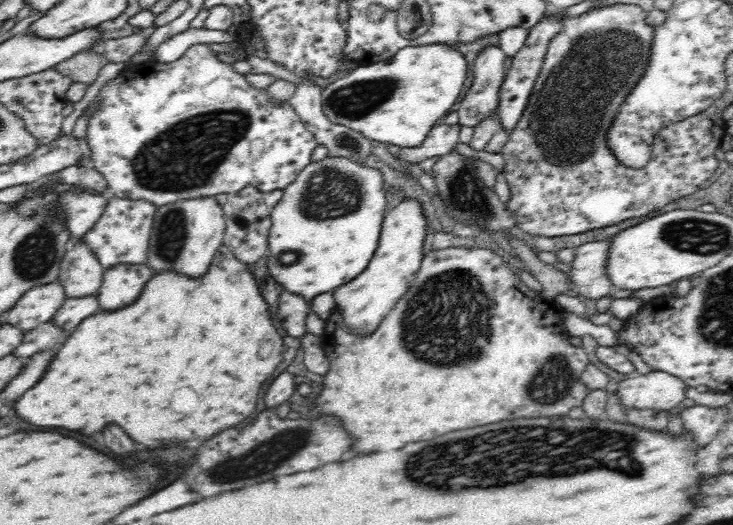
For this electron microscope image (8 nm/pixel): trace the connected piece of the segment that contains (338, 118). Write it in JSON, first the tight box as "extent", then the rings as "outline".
{"extent":[321,41,468,148],"outline":[[[444,41],[401,48],[390,60],[374,64],[360,64],[347,75],[330,83],[321,92],[323,113],[330,122],[360,132],[370,140],[377,140],[394,146],[414,148],[422,146],[428,132],[444,116],[464,90],[468,80],[468,68],[464,56],[446,46]]]}

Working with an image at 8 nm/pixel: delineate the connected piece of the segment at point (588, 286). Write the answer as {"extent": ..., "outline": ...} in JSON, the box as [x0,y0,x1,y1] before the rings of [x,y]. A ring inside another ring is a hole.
{"extent":[566,241,614,298],"outline":[[[609,241],[589,242],[574,249],[574,260],[566,272],[570,278],[569,293],[586,298],[602,298],[614,290],[606,274]]]}

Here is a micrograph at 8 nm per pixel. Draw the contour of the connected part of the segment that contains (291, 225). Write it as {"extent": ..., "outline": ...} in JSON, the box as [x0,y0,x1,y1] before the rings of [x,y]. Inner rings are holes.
{"extent":[265,155,386,305],"outline":[[[327,155],[320,162],[308,164],[296,180],[283,188],[280,201],[271,208],[272,224],[265,258],[268,272],[286,291],[303,296],[311,305],[318,294],[342,287],[362,274],[378,250],[384,208],[386,196],[382,190],[382,174],[378,170],[335,155]]]}

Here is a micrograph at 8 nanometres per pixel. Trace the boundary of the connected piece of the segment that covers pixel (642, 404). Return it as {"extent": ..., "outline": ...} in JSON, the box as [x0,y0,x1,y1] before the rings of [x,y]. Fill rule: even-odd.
{"extent":[616,369,686,411],"outline":[[[653,369],[649,374],[633,375],[618,384],[616,395],[628,409],[670,411],[684,400],[686,383],[675,374]]]}

